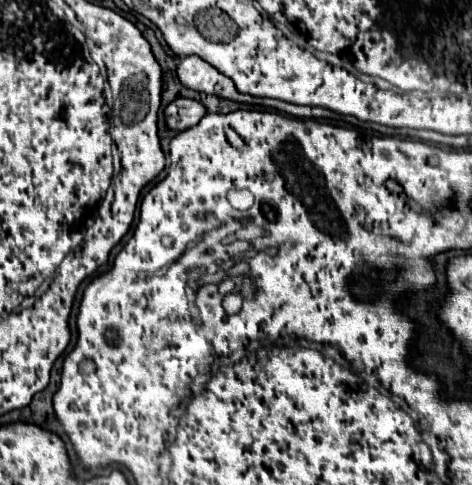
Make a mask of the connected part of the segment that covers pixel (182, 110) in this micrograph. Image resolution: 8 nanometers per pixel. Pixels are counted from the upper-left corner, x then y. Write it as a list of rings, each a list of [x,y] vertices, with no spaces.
[[[176,98],[164,108],[164,122],[170,130],[188,130],[190,126],[196,126],[202,116],[206,116],[206,110],[200,102],[188,100],[188,98]]]

